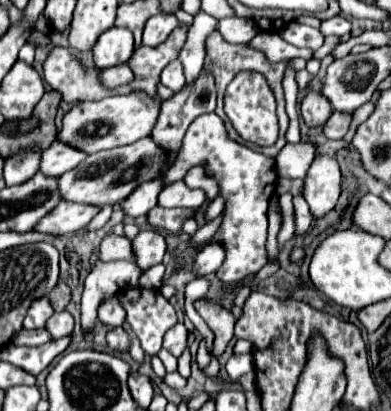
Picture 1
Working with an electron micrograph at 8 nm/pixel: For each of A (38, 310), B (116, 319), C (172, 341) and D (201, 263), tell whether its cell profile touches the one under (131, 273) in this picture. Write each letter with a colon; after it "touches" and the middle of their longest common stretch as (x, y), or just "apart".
A: apart
B: touches (97, 310)
C: apart
D: apart

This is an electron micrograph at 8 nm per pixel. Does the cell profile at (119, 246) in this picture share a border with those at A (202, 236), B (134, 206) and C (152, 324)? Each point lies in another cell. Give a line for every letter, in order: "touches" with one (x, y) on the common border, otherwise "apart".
A: apart
B: apart
C: apart

